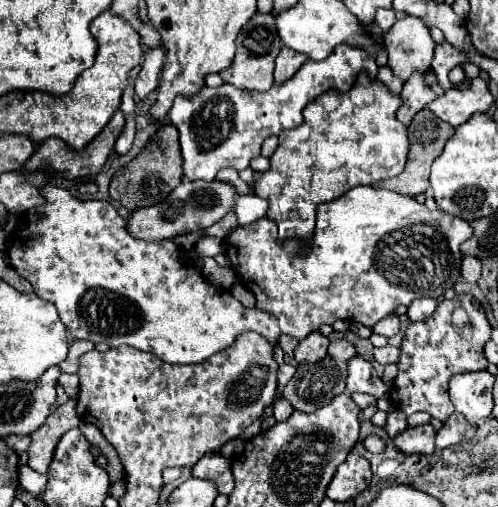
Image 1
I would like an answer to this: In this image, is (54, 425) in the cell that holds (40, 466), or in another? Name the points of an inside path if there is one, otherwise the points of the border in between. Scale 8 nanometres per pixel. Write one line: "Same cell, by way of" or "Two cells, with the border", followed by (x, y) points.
Same cell, by way of (47, 446)

